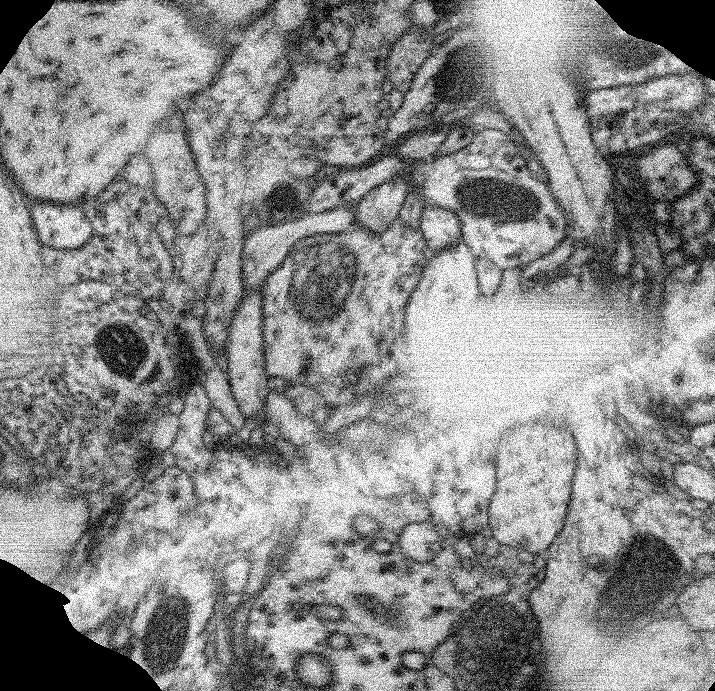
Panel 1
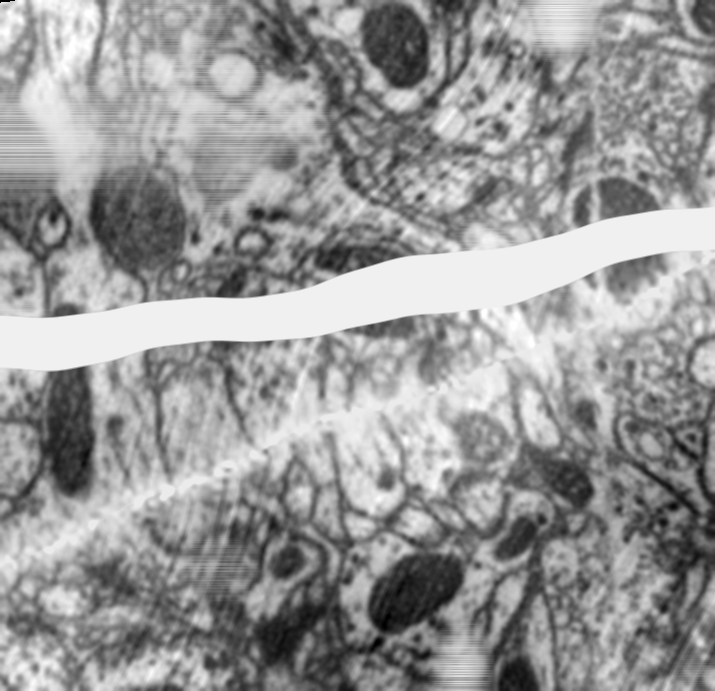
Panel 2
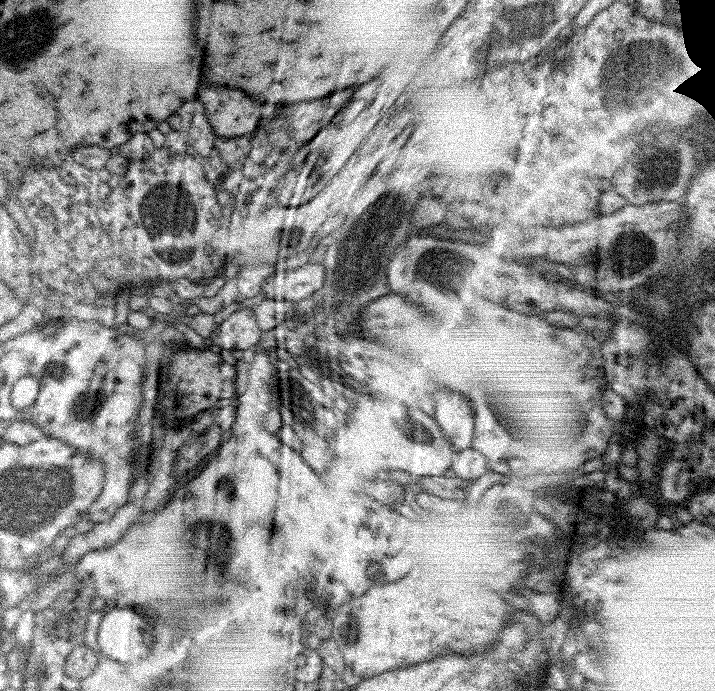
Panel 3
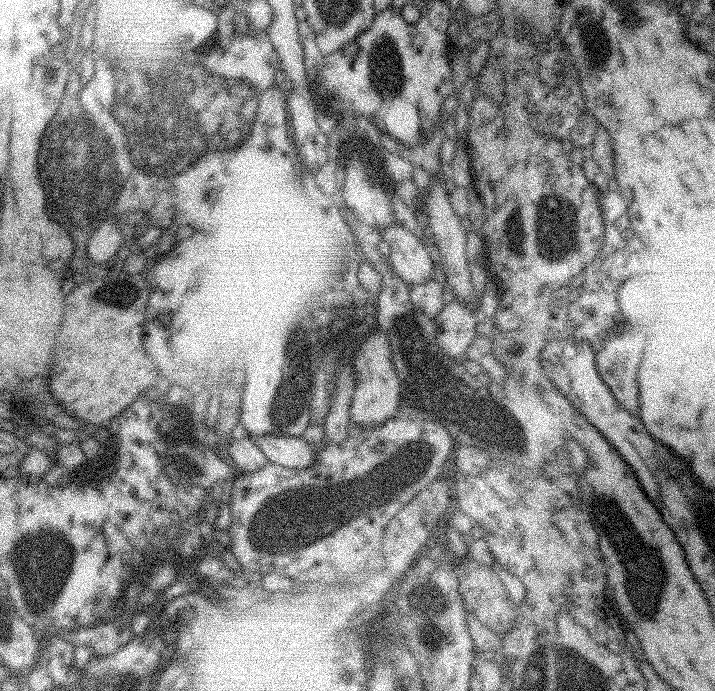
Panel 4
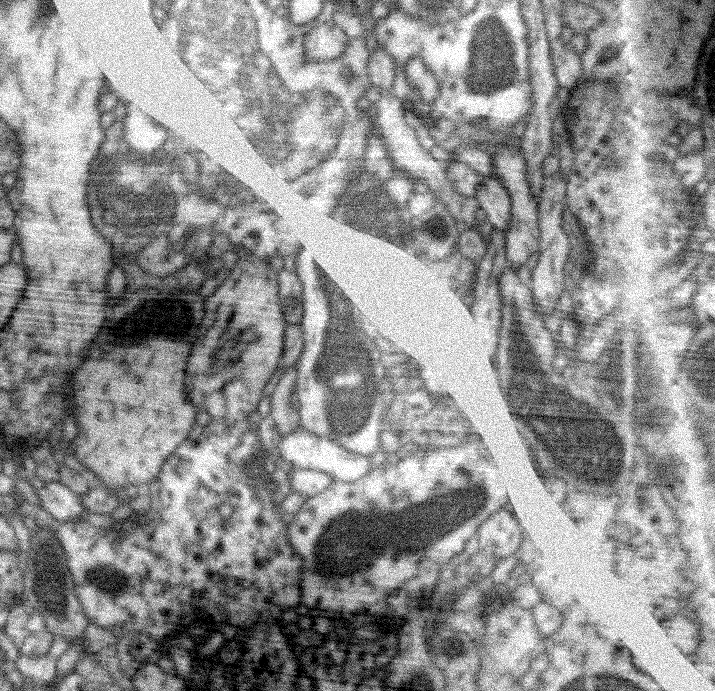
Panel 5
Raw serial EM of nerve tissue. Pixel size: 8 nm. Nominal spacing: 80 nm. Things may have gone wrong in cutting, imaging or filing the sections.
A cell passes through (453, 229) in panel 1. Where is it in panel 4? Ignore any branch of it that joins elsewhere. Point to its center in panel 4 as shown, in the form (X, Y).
(291, 453)

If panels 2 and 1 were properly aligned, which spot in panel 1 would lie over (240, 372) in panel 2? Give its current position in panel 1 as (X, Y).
(479, 500)

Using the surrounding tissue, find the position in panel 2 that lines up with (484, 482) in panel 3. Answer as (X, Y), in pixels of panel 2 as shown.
(330, 538)

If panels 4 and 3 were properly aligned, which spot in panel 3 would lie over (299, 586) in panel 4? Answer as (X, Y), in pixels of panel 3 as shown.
(617, 388)

